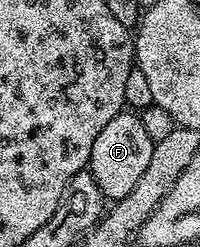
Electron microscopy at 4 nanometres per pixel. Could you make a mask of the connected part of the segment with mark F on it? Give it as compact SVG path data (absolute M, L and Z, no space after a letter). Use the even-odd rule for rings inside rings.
M122 111L98 131L98 139L94 139L92 154L87 163L92 177L98 183L102 195L109 202L121 201L124 196L138 184L138 179L145 174L149 166L153 141L146 135L146 127L142 127L139 116L132 111Z

